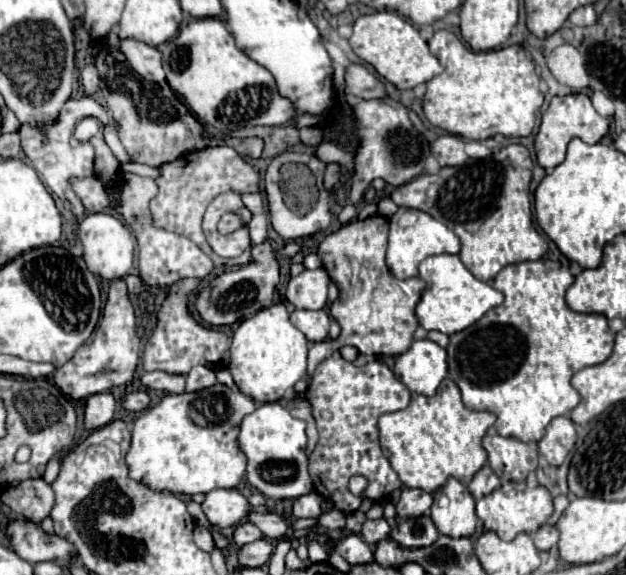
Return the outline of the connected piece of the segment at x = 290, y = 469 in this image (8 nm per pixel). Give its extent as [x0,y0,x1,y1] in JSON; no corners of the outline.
[238,403,312,499]

